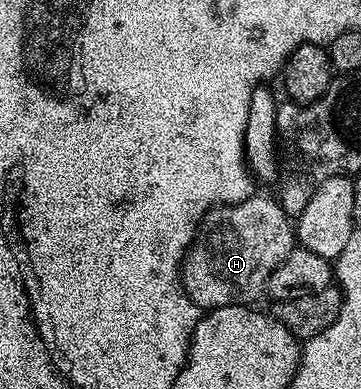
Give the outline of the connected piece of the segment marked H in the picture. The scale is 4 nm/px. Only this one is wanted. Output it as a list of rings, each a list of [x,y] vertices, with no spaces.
[[[253,195],[233,205],[208,210],[208,237],[196,241],[192,257],[180,267],[186,295],[202,311],[218,306],[253,304],[267,290],[270,275],[294,247],[294,225],[275,196]]]

